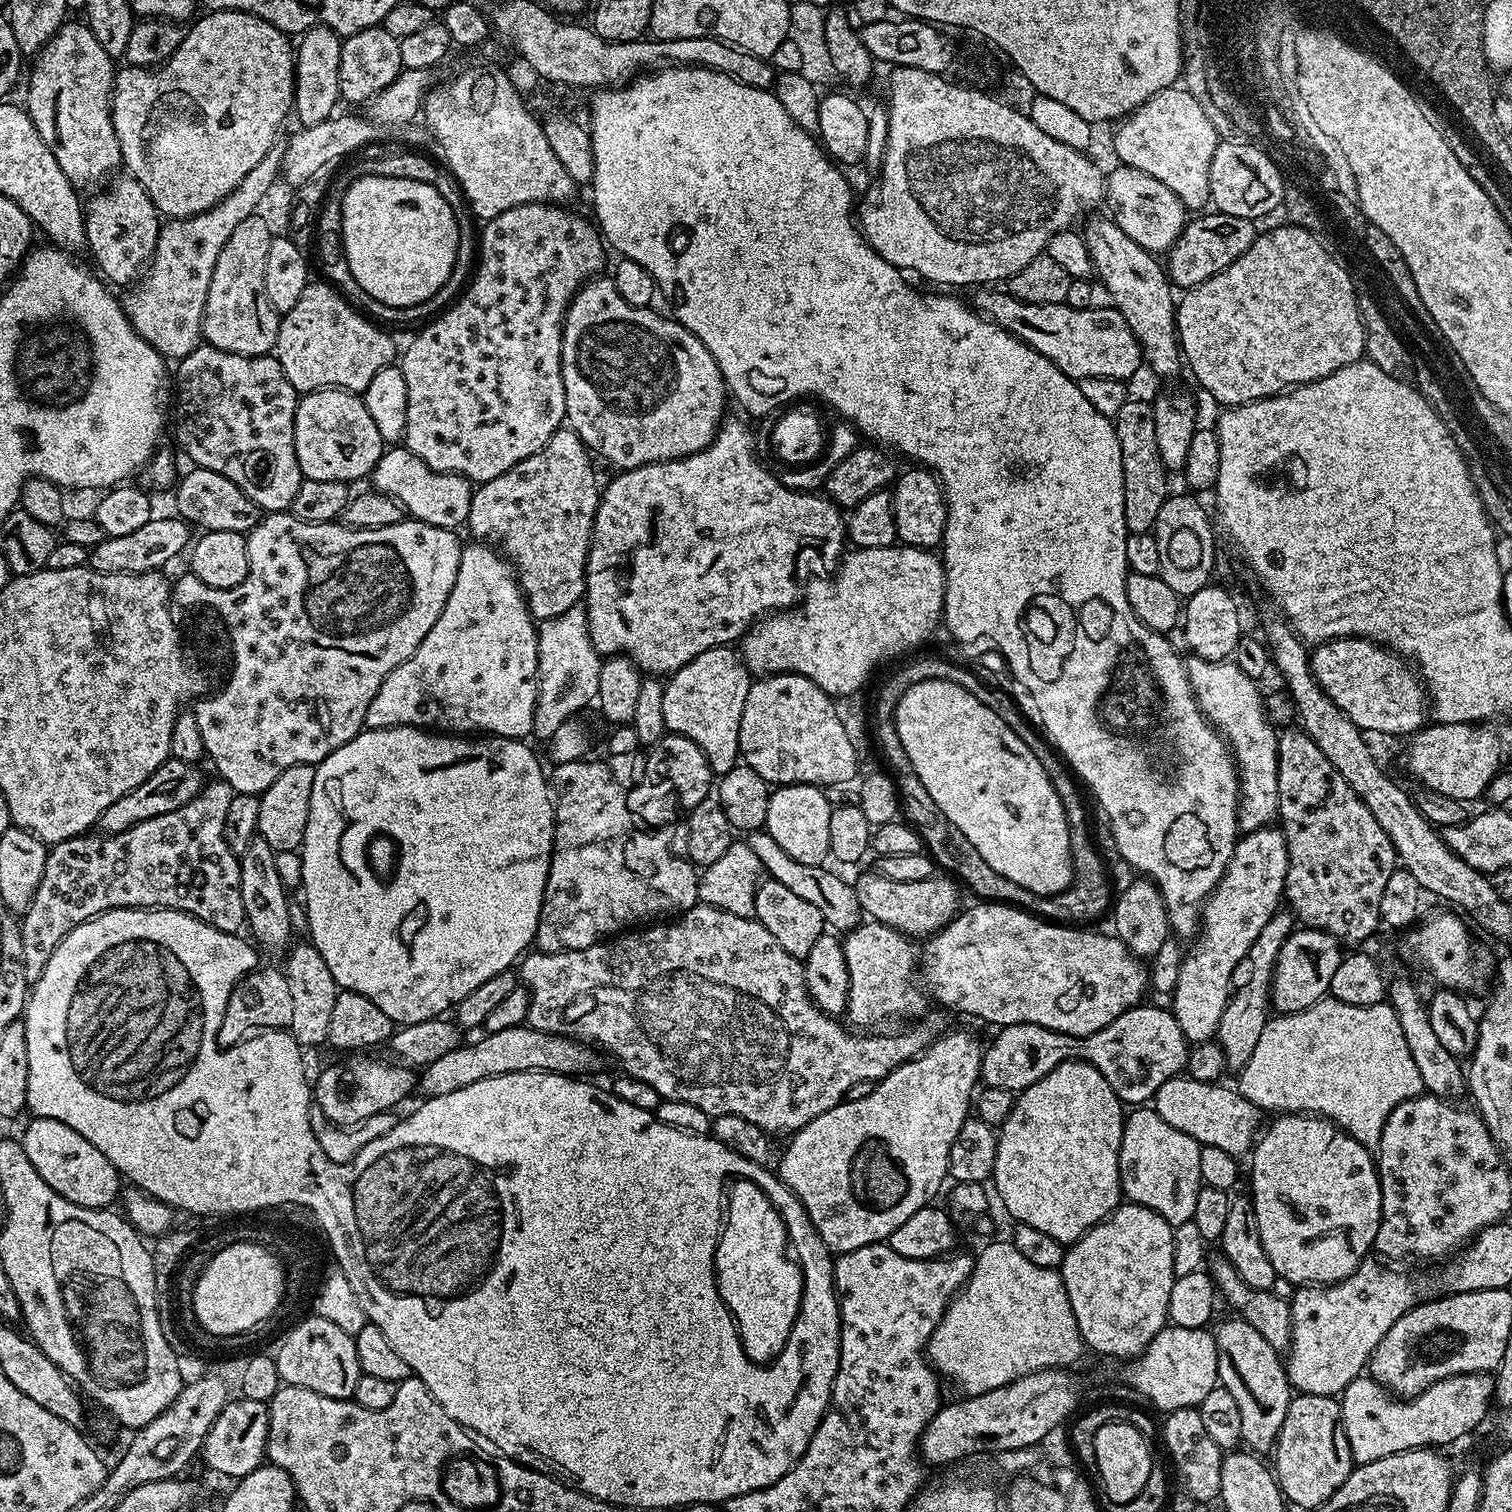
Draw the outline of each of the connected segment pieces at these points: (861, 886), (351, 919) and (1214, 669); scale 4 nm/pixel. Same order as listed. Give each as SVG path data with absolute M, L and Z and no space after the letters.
M879 870L861 871L855 885L858 902L865 917L903 932L909 938L927 938L939 932L957 915L961 904L955 887L957 885L944 874L935 874L922 881L898 882L884 876Z
M394 726L394 727L393 727L393 728L368 728L368 729L367 729L367 730L361 730L361 731L360 731L360 733L358 733L358 734L357 734L357 735L356 735L356 736L355 736L355 737L354 737L354 738L350 738L350 742L346 742L346 743L345 743L345 744L343 744L343 745L342 745L342 746L338 746L338 750L334 750L334 751L333 751L333 752L332 752L332 753L330 753L330 754L329 754L329 755L328 755L328 756L327 756L327 757L326 757L326 758L325 758L325 760L321 760L321 761L320 761L320 763L319 763L319 764L317 764L317 765L315 765L315 767L316 767L316 773L315 773L315 774L314 774L314 786L313 786L313 793L312 793L312 794L310 794L310 806L309 806L309 818L308 818L308 821L307 821L307 822L306 822L306 824L305 824L305 836L304 836L304 841L303 841L303 845L302 845L302 855L301 855L301 857L300 857L300 861L301 861L301 862L302 862L302 893L303 893L303 892L304 892L304 904L305 904L305 906L306 906L306 907L308 907L308 932L309 932L309 934L310 934L310 935L312 935L312 936L309 936L309 937L310 937L310 942L311 942L311 944L312 944L312 945L313 945L313 946L315 946L315 947L316 947L316 949L317 949L317 950L318 950L318 954L322 954L322 962L326 962L326 966L330 966L330 974L334 974L334 982L335 982L335 983L336 983L336 987L337 987L337 989L340 989L340 990L343 990L343 991L345 991L345 992L357 992L357 993L358 993L358 994L362 994L362 995L363 995L363 996L365 996L365 997L366 997L366 998L370 998L370 1002L374 1002L374 1006L378 1006L378 1010L382 1010L382 1014L386 1014L386 1018L390 1018L390 1019L391 1019L391 1020L392 1020L392 1022L393 1022L393 1025L396 1025L396 1026L403 1026L403 1025L406 1025L406 1024L417 1024L417 1023L418 1023L418 1022L426 1022L426 1021L427 1021L427 1020L435 1020L435 1019L437 1019L437 1018L440 1018L440 1017L443 1017L443 1016L444 1016L444 1015L445 1015L445 1013L447 1013L447 1012L444 1012L444 1011L446 1011L446 1010L447 1010L447 1008L448 1008L448 1011L449 1011L449 1010L452 1010L452 1009L455 1009L455 1007L456 1007L456 1005L458 1005L458 1004L459 1004L459 1003L460 1003L460 1002L462 1002L462 1000L463 1000L463 999L464 999L464 998L466 998L466 996L467 996L467 995L468 995L468 994L470 994L470 992L471 992L471 991L472 991L472 990L476 990L476 989L478 989L478 986L481 986L481 984L483 984L483 983L484 983L484 982L486 982L486 980L487 980L487 979L490 979L490 978L493 978L493 976L494 976L494 975L498 975L498 974L499 974L499 972L502 972L502 971L506 971L506 970L508 970L508 969L511 969L511 968L512 968L512 967L513 967L513 965L515 965L515 964L516 964L516 963L517 963L517 961L519 961L519 960L520 960L520 959L521 959L521 957L523 957L523 956L524 956L524 955L525 955L525 953L527 953L527 952L528 952L528 951L529 951L529 949L531 949L531 948L532 948L532 947L533 947L533 944L534 944L534 941L535 941L535 939L536 939L536 931L537 931L537 930L538 930L538 918L539 918L539 917L540 917L540 907L541 907L541 906L542 906L542 902L543 902L543 901L544 901L544 891L545 891L545 890L546 890L546 878L547 878L547 877L548 877L548 875L549 875L549 874L550 874L550 862L551 862L551 861L552 861L552 843L553 843L553 842L554 842L554 830L555 830L555 829L556 829L556 813L555 813L555 811L554 811L554 800L553 800L553 797L552 797L552 796L551 796L551 795L550 795L550 784L549 784L549 781L548 781L548 780L547 780L547 779L546 779L546 772L543 772L543 770L542 770L542 769L540 769L540 760L539 760L539 758L538 758L538 757L536 757L536 756L535 756L535 754L534 754L534 753L532 753L532 752L531 752L531 750L530 750L530 749L528 749L528 748L527 748L527 746L526 746L526 745L524 745L524 743L525 743L525 741L524 741L524 740L523 740L523 739L520 739L520 738L509 738L509 737L507 737L507 736L493 736L493 735L489 735L489 736L488 736L488 737L487 737L487 738L465 738L465 737L464 737L464 736L463 736L463 735L460 735L460 734L437 734L437 733L436 733L436 732L435 732L435 731L432 731L432 730L425 730L425 729L422 729L422 728L411 728L411 727L410 727L410 726Z
M1188 654L1183 657L1184 670L1188 675L1188 682L1200 713L1208 723L1224 737L1236 762L1236 774L1240 778L1240 805L1236 811L1236 822L1241 833L1253 832L1258 828L1267 828L1277 819L1280 803L1278 802L1278 739L1277 729L1266 715L1266 702L1261 696L1257 681L1251 680L1231 659L1220 661L1206 661L1202 658Z

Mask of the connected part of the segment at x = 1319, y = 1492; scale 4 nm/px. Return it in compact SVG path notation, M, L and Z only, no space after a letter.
M1293 1395L1290 1406L1286 1410L1286 1418L1282 1422L1280 1432L1276 1436L1274 1445L1274 1475L1280 1483L1280 1491L1284 1493L1285 1501L1289 1505L1297 1504L1300 1508L1315 1510L1322 1502L1326 1502L1346 1482L1346 1478L1352 1472L1354 1464L1346 1464L1344 1456L1338 1460L1334 1456L1332 1444L1328 1438L1320 1436L1318 1432L1328 1432L1322 1426L1328 1424L1324 1416L1332 1416L1330 1412L1322 1410L1340 1410L1339 1399L1331 1396L1306 1396Z

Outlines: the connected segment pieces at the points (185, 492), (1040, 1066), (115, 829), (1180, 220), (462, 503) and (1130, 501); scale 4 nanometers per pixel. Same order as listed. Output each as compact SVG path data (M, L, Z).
M193 467L190 470L184 478L182 476L177 481L174 488L174 493L176 492L174 510L181 519L195 527L200 526L202 530L211 532L230 530L245 534L260 522L262 510L232 480L218 472L200 467Z
M1033 1023L1008 1024L997 1032L994 1040L981 1053L980 1080L987 1088L996 1087L1018 1094L1069 1059L1070 1038L1061 1032L1034 1026Z
M170 758L165 764L158 766L158 770L154 770L154 774L146 778L146 782L130 790L130 794L122 794L118 802L102 810L98 821L99 831L113 836L138 826L138 822L146 822L150 818L158 818L158 814L170 814L170 810L178 810L178 806L186 806L186 802L193 800L206 783L206 776L203 776L198 769L200 768L196 764L187 764Z
M1120 164L1112 173L1107 173L1107 204L1107 211L1117 226L1130 238L1134 238L1138 246L1153 254L1167 253L1172 243L1182 234L1186 223L1184 203L1174 192L1162 186L1158 178L1150 178L1150 174L1142 174L1142 170L1134 170L1129 164Z
M392 446L384 451L382 458L378 458L374 466L370 483L375 491L393 496L411 519L453 530L459 529L459 524L461 527L468 523L473 485L465 476L455 476L452 472L439 472L426 466L426 462L422 462L409 448Z
M1125 399L1114 417L1116 433L1122 446L1122 478L1124 479L1124 513L1129 532L1152 532L1156 527L1158 510L1168 501L1170 473L1158 454L1154 438L1154 410L1146 399Z

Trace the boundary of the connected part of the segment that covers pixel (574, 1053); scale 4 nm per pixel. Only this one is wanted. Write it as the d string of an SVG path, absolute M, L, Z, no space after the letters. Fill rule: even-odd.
M527 1026L489 1032L482 1036L473 1044L461 1043L459 1048L450 1050L450 1054L442 1054L442 1058L424 1067L418 1076L419 1091L424 1091L423 1095L430 1097L451 1094L453 1090L462 1090L462 1086L471 1086L473 1082L482 1082L482 1078L494 1078L498 1074L561 1072L564 1076L579 1077L596 1068L597 1049L571 1036L546 1034Z

